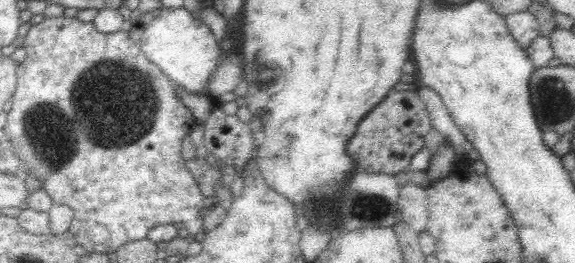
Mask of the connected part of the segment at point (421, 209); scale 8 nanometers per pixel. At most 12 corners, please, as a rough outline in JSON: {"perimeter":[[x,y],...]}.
{"perimeter":[[400,188],[399,217],[418,235],[429,222],[425,188]]}

